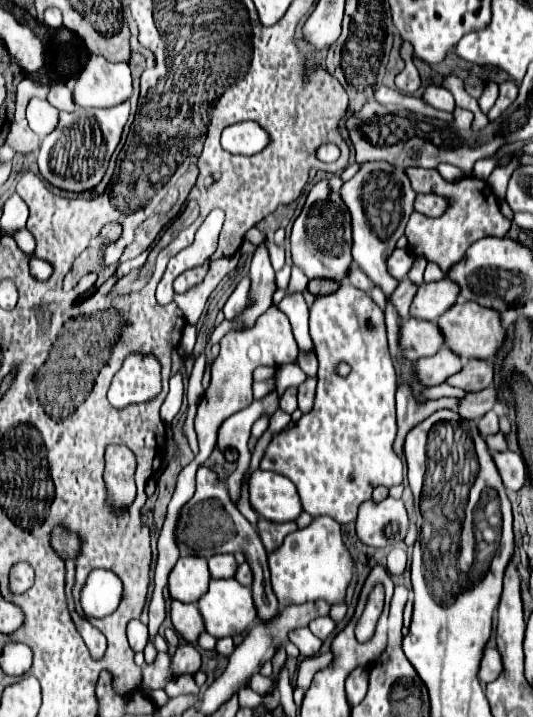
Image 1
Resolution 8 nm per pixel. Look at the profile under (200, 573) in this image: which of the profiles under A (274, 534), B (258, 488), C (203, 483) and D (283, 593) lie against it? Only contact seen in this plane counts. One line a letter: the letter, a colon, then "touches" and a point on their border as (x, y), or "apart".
A: apart
B: apart
C: touches (194, 554)
D: apart

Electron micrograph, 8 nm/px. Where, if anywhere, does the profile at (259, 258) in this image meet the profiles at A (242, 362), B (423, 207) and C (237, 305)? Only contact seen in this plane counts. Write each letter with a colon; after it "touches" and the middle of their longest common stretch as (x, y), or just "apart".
A: touches (256, 319)
B: apart
C: touches (247, 298)

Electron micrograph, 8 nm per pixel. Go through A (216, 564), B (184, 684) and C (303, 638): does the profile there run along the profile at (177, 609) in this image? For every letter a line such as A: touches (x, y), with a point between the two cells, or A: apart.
A: apart
B: apart
C: apart

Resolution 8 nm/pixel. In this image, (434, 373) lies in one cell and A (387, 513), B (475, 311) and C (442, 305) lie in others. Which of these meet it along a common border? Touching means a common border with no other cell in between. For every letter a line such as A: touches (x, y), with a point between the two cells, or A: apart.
A: apart
B: touches (453, 352)
C: apart

